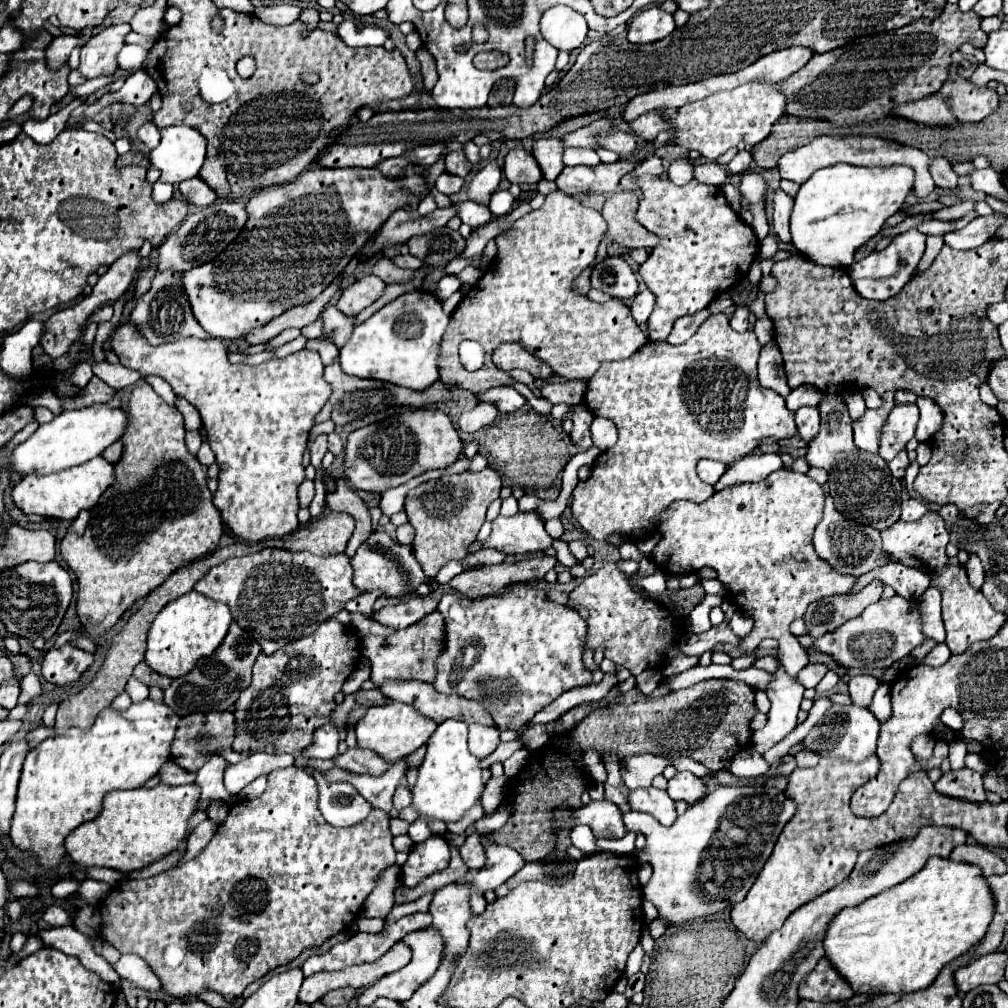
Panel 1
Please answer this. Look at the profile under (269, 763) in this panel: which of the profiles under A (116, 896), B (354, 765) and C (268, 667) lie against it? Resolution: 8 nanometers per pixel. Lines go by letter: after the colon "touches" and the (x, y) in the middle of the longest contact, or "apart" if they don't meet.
A: touches (281, 768)
B: apart
C: touches (273, 753)

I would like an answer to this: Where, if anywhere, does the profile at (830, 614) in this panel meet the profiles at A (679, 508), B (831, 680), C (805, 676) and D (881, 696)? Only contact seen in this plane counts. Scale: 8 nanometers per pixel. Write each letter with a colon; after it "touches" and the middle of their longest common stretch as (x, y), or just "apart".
A: touches (821, 598)
B: apart
C: apart
D: apart

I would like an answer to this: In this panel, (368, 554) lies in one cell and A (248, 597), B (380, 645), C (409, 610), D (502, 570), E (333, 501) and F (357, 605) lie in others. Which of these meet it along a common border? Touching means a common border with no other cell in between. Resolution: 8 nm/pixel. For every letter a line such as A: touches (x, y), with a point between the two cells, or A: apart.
A: touches (353, 576)
B: apart
C: touches (402, 599)
D: touches (457, 574)
E: touches (360, 545)
F: touches (373, 590)

